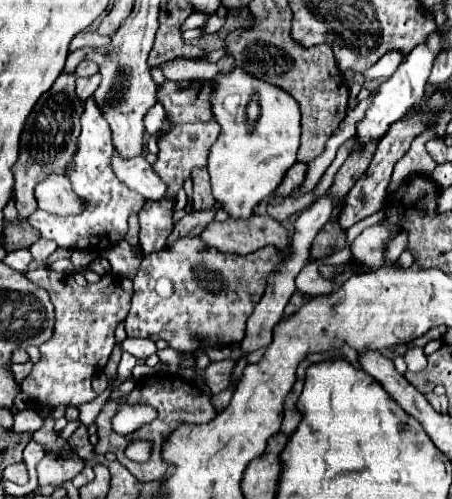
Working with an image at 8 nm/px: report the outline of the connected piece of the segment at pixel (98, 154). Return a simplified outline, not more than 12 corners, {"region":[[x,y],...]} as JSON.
{"region":[[86,101],[66,177],[80,215],[36,211],[44,239],[104,249],[126,237],[146,199],[112,173],[112,135]]}

